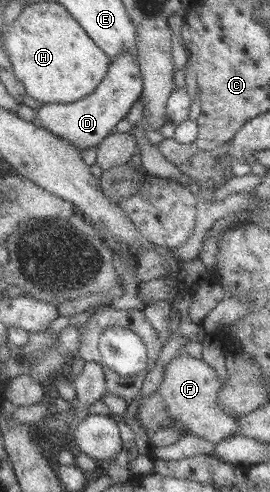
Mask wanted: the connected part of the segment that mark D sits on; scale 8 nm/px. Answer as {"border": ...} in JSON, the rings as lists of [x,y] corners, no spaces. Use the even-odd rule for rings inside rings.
{"border":[[[122,51],[90,95],[74,103],[45,103],[35,110],[35,123],[75,145],[80,151],[90,149],[110,135],[120,121],[126,119],[130,108],[142,96],[142,92],[143,77],[139,63],[134,55],[130,55],[130,51]]]}

